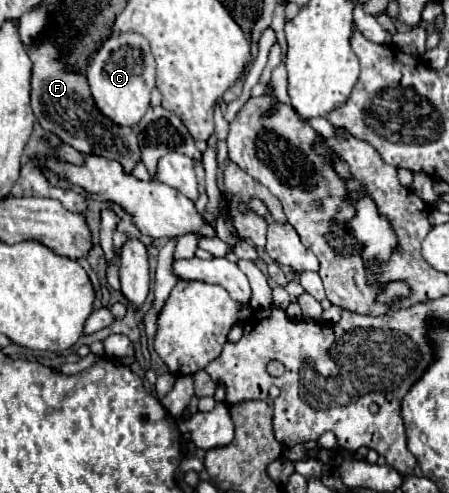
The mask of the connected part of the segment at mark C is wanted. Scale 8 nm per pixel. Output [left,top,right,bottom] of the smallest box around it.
[86,32,156,126]

